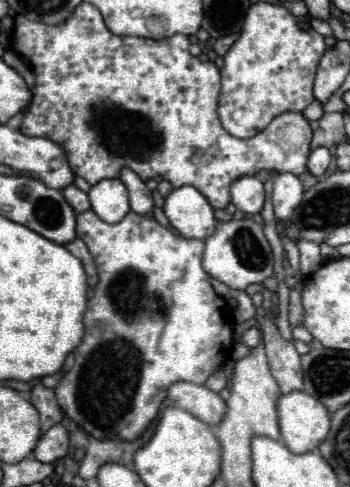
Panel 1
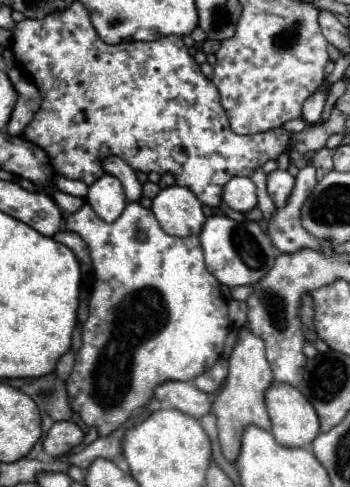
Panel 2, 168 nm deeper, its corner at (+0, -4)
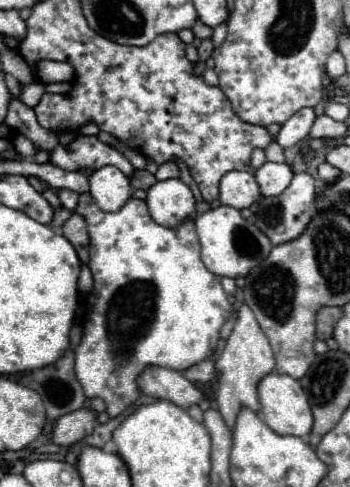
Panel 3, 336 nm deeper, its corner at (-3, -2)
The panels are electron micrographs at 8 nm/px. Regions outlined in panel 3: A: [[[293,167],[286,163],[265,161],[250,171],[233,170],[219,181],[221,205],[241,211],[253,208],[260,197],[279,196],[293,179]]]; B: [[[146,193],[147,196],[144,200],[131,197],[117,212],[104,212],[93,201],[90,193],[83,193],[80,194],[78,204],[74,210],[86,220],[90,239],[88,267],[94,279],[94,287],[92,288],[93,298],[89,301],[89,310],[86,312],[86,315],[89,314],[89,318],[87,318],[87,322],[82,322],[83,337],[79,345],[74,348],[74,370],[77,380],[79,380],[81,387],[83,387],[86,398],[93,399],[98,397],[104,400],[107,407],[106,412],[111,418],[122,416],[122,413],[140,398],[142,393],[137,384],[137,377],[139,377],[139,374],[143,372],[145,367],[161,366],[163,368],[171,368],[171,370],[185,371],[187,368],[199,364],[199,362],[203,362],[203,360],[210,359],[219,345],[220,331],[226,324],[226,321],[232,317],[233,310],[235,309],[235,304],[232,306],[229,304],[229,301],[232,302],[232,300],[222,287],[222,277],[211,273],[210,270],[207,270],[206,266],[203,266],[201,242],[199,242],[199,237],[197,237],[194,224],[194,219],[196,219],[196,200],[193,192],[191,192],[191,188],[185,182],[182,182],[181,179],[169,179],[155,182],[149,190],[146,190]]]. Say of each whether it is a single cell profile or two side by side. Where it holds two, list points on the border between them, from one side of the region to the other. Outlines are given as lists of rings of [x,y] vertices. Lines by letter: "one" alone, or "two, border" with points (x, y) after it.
A: two, border (251, 169), (256, 183), (262, 196)
B: two, border (144, 200), (148, 213), (158, 223), (167, 227), (177, 225), (186, 218), (193, 219)

